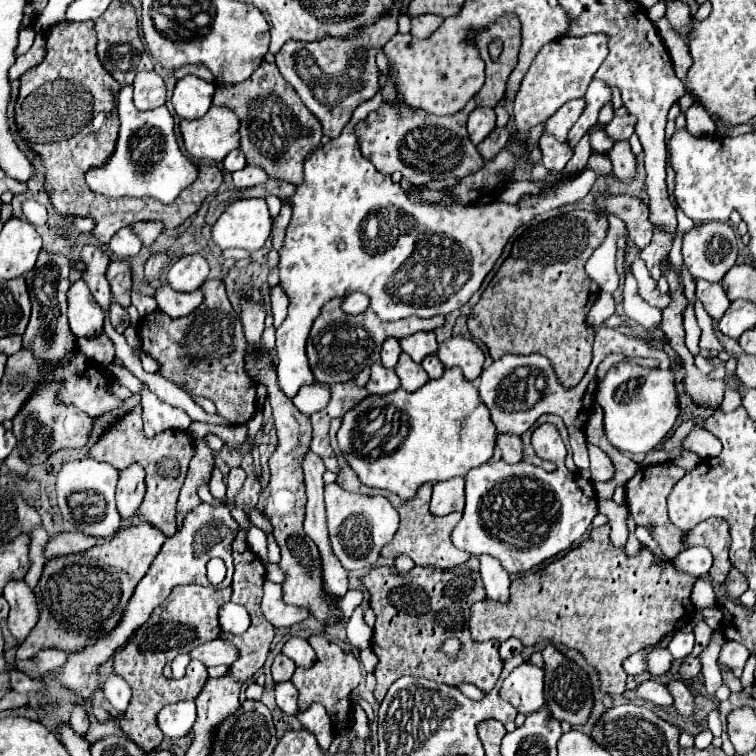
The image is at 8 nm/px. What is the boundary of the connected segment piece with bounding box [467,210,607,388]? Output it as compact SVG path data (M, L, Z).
M571 210L567 214L549 218L537 226L529 226L511 248L511 254L497 270L495 278L489 282L481 300L473 306L469 316L469 332L473 338L481 340L493 360L499 360L505 354L535 354L541 352L553 362L553 368L563 386L571 388L581 382L589 364L591 364L591 346L595 330L587 324L587 314L597 298L591 298L595 292L595 282L585 272L585 262L601 246L607 232L607 218L591 210Z

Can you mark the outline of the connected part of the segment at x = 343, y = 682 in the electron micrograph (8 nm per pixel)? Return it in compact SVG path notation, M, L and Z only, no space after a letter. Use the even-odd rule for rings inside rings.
M311 636L309 644L313 646L313 650L317 654L317 662L309 670L297 668L291 678L291 682L299 690L299 710L311 706L313 702L321 702L329 710L331 720L333 720L337 732L341 734L343 730L347 730L349 720L351 720L351 698L349 698L351 690L361 680L359 660L353 654L343 652L335 642L329 642L323 636Z

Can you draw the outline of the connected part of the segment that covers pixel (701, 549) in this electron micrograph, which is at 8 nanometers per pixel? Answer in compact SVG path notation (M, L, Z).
M697 546L697 548L689 548L687 552L681 552L675 558L675 566L677 570L683 570L687 574L695 574L695 576L703 576L709 572L713 564L713 556L705 546Z

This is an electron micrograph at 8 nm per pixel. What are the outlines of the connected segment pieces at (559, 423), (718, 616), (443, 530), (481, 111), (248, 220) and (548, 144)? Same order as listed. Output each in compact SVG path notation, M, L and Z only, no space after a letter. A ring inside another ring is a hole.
M544 414L541 416L541 418L538 421L542 421L547 419L547 422L551 422L551 424L555 424L557 426L557 430L559 430L559 434L561 434L561 438L563 438L563 442L565 443L566 447L569 448L569 442L568 442L568 432L567 428L565 427L565 424L559 416L551 415L551 414Z
M718 607L713 609L705 608L705 613L699 613L703 616L704 621L711 629L716 629L721 626L721 622L723 619L723 613L719 610Z
M333 420L331 422L331 430L329 430L329 436L331 436L331 446L335 450L335 454L338 458L338 463L341 468L341 472L337 475L336 483L339 484L343 489L349 492L356 492L367 496L382 495L391 504L393 508L397 508L399 512L399 528L397 528L397 536L393 536L393 540L381 550L381 556L385 558L397 558L399 554L407 554L417 566L437 566L437 568L453 568L453 566L459 566L463 562L469 560L469 554L467 552L461 552L457 548L453 548L451 540L449 540L449 534L453 530L453 526L461 520L461 512L451 512L447 516L435 516L429 512L429 500L431 500L431 484L423 484L419 490L417 490L417 496L413 500L401 500L397 494L386 490L373 489L364 486L360 483L356 473L349 468L339 446L337 446L337 430L341 426L341 420Z
M475 108L469 114L467 120L467 130L469 130L469 138L473 140L473 144L477 146L491 130L495 128L495 110L493 108Z
M263 198L233 202L213 224L213 242L225 248L259 250L271 236L271 214Z
M549 134L541 136L539 145L542 151L542 164L548 170L561 172L573 156L567 142L561 143Z

